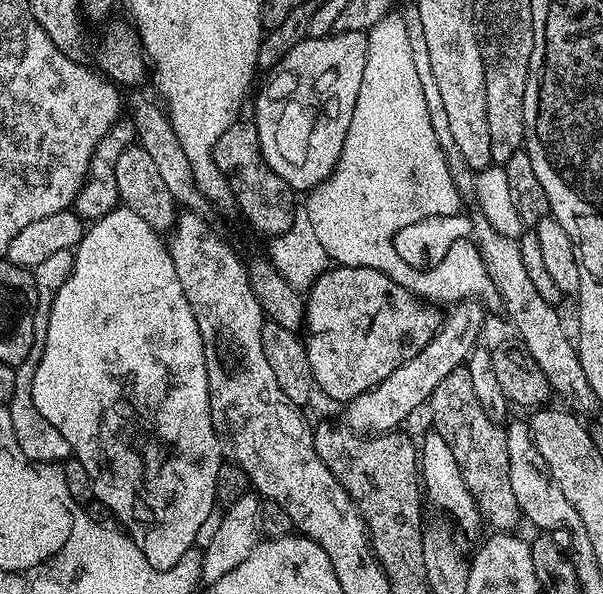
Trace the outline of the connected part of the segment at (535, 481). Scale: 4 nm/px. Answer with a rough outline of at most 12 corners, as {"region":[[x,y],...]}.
{"region":[[524,420],[508,422],[511,491],[537,531],[581,517],[549,474]]}

